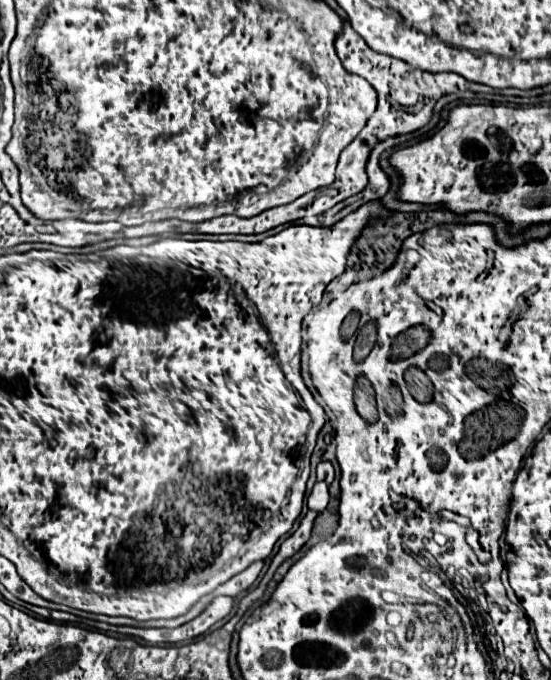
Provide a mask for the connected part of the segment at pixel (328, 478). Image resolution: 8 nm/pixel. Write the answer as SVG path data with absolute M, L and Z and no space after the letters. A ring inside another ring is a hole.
M321 461L317 465L317 481L325 481L325 483L331 483L335 477L335 469L331 465L331 461Z

